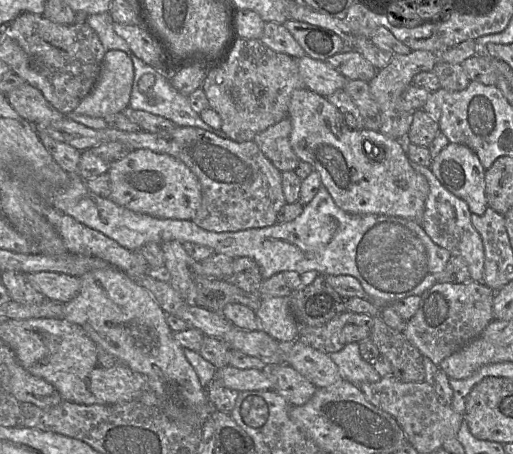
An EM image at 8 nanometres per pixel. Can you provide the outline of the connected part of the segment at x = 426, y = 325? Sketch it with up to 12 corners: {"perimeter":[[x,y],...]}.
{"perimeter":[[435,283],[402,333],[439,366],[494,319],[496,291]]}

